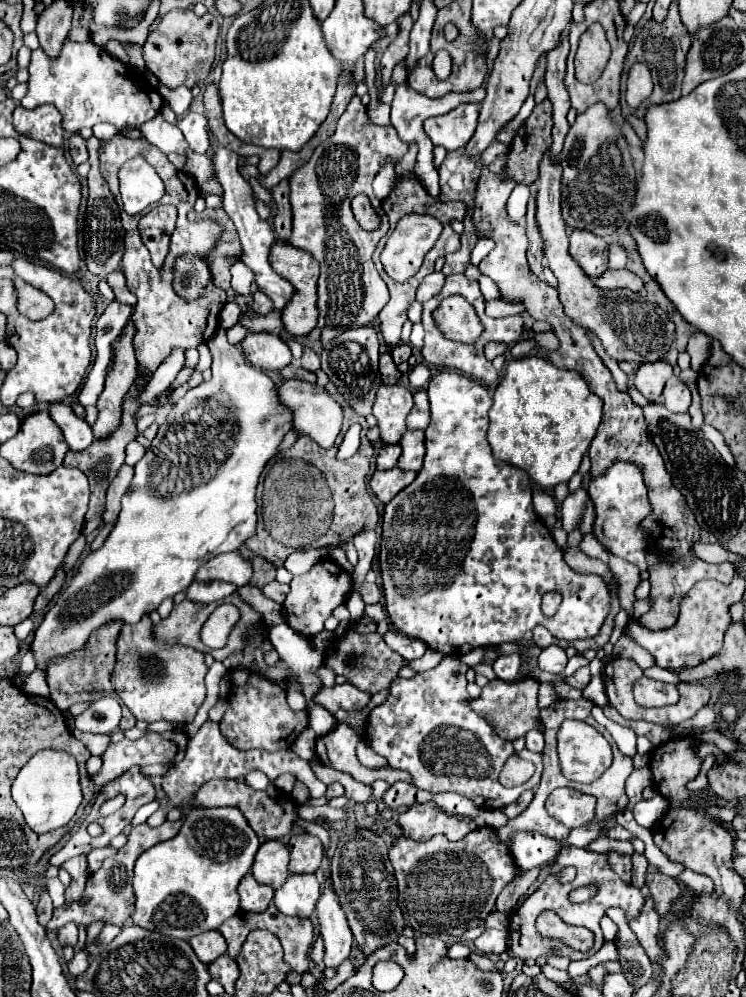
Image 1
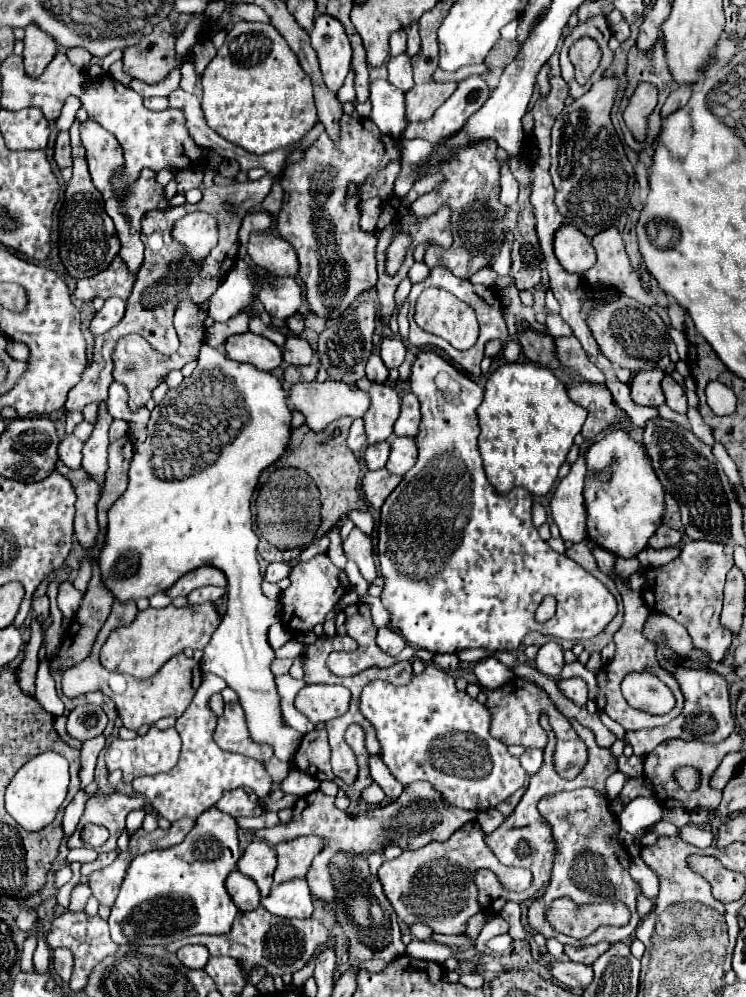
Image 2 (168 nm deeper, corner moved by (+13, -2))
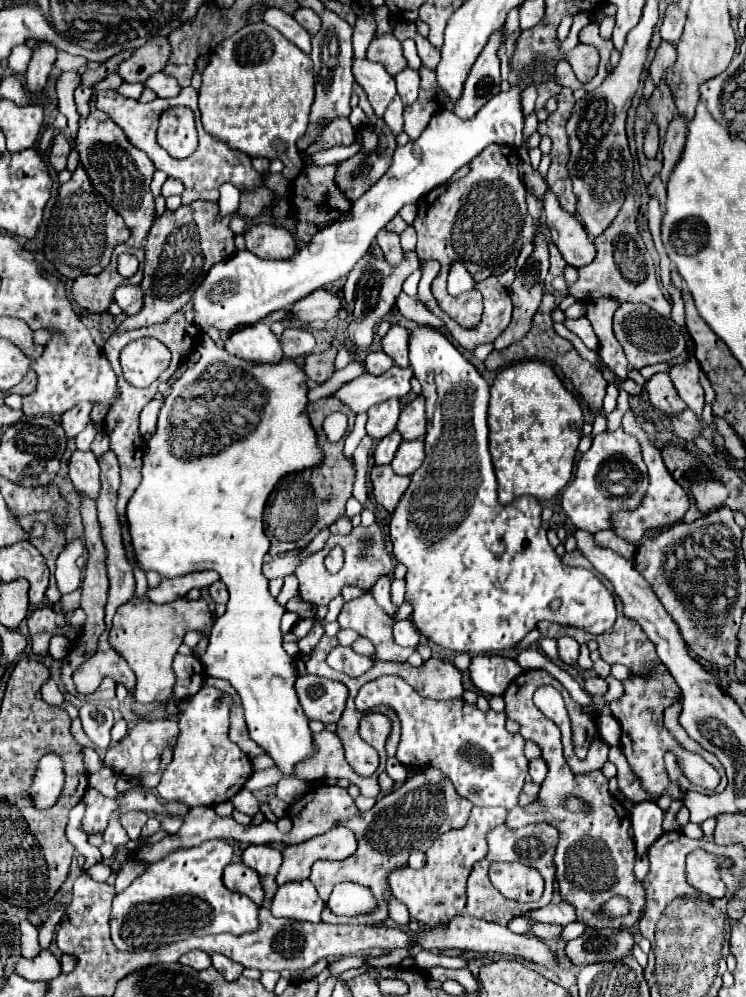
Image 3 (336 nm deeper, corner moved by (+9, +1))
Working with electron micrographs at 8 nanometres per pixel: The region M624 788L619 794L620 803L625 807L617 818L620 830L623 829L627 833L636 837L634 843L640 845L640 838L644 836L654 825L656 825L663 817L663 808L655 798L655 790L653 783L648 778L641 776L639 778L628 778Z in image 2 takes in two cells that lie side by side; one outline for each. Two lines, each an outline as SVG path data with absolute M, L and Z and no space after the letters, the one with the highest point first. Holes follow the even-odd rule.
M641 776L639 778L628 778L624 788L619 794L620 803L628 804L636 797L640 796L655 796L653 783L648 778Z
M640 796L625 804L617 818L620 830L636 837L634 843L640 845L640 838L644 836L663 817L663 808L655 796Z

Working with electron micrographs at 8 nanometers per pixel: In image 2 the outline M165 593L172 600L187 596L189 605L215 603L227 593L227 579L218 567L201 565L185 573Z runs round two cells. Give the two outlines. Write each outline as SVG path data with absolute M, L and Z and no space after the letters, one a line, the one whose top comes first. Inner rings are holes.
M201 565L201 567L193 569L193 571L185 573L165 593L168 594L170 599L174 600L176 597L187 596L194 589L207 587L208 585L227 588L227 579L223 572L218 570L218 567Z
M215 585L199 587L187 595L188 604L199 605L201 603L215 603L217 599L223 598L225 593L227 593L227 588L222 588Z

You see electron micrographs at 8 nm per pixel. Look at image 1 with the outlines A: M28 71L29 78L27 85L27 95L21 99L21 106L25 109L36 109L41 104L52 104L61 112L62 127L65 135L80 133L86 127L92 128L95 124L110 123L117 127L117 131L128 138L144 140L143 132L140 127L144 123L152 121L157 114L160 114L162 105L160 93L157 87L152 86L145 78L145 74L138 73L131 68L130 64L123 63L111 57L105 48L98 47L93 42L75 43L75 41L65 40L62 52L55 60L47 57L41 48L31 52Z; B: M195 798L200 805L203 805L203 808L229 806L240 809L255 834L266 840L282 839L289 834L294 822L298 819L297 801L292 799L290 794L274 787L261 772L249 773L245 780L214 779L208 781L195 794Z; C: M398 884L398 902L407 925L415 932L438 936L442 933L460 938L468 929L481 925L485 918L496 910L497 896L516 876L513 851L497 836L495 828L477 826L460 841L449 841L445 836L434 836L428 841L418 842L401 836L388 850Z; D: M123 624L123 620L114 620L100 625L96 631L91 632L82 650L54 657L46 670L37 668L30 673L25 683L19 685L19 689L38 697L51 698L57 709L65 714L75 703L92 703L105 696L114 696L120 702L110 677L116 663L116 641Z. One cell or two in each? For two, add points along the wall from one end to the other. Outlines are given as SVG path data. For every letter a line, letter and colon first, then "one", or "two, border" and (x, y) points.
A: one
B: two, border (244, 780), (247, 784), (257, 789), (266, 788), (271, 783)
C: one
D: two, border (46, 670), (45, 679), (50, 697)

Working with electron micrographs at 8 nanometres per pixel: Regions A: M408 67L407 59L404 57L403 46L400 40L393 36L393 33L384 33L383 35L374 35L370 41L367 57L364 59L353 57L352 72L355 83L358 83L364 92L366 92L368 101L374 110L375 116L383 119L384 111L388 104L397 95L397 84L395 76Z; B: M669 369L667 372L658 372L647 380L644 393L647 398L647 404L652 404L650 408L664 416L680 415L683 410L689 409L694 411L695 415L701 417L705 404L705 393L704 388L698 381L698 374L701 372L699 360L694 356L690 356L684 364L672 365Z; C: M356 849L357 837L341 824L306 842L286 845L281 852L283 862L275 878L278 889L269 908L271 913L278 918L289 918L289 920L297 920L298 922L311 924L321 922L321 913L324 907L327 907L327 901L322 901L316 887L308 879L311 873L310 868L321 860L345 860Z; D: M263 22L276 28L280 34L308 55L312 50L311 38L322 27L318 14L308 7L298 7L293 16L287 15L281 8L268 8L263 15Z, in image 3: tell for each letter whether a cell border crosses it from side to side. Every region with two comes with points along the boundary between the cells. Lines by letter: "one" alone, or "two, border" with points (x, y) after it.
A: two, border (366, 58), (377, 61), (394, 77)
B: two, border (668, 371), (667, 374), (675, 390), (687, 408)
C: two, border (307, 879), (302, 878), (296, 881), (288, 881), (278, 887)
D: two, border (292, 17), (302, 26), (311, 36)

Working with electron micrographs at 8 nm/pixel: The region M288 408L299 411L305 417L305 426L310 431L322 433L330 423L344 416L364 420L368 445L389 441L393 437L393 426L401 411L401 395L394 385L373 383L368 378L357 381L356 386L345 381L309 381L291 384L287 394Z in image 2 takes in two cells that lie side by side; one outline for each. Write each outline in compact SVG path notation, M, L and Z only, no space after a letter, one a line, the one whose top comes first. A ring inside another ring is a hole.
M368 378L360 379L356 386L369 396L369 407L363 417L368 445L389 441L401 411L401 395L394 385L373 383Z
M345 381L298 382L291 384L287 394L288 408L302 413L306 421L305 426L316 434L322 433L330 423L344 416L349 416L352 419L363 419L369 403L367 392Z

